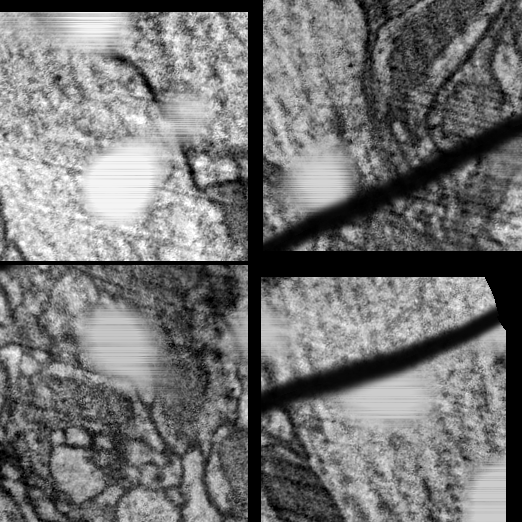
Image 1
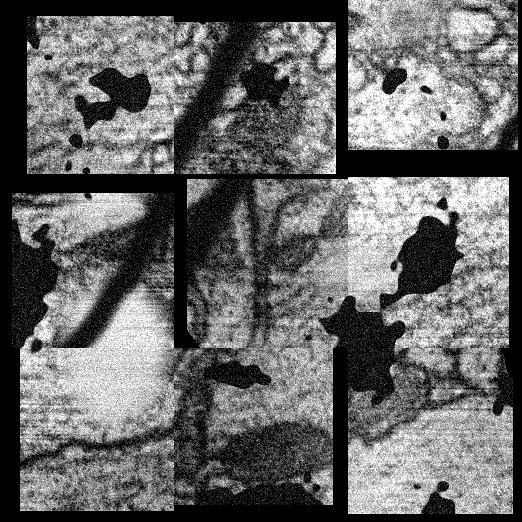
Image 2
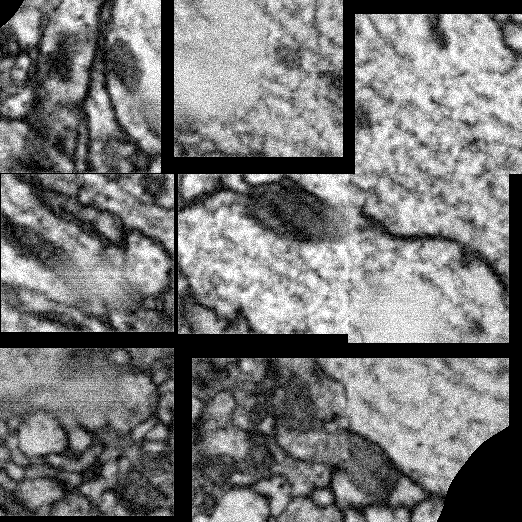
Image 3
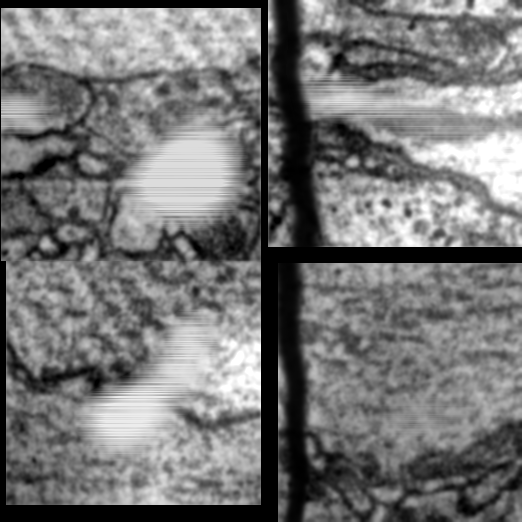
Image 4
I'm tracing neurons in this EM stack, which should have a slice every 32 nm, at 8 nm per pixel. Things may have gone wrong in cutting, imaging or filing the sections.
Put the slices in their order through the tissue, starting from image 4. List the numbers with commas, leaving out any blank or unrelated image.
4, 3, 2, 1

